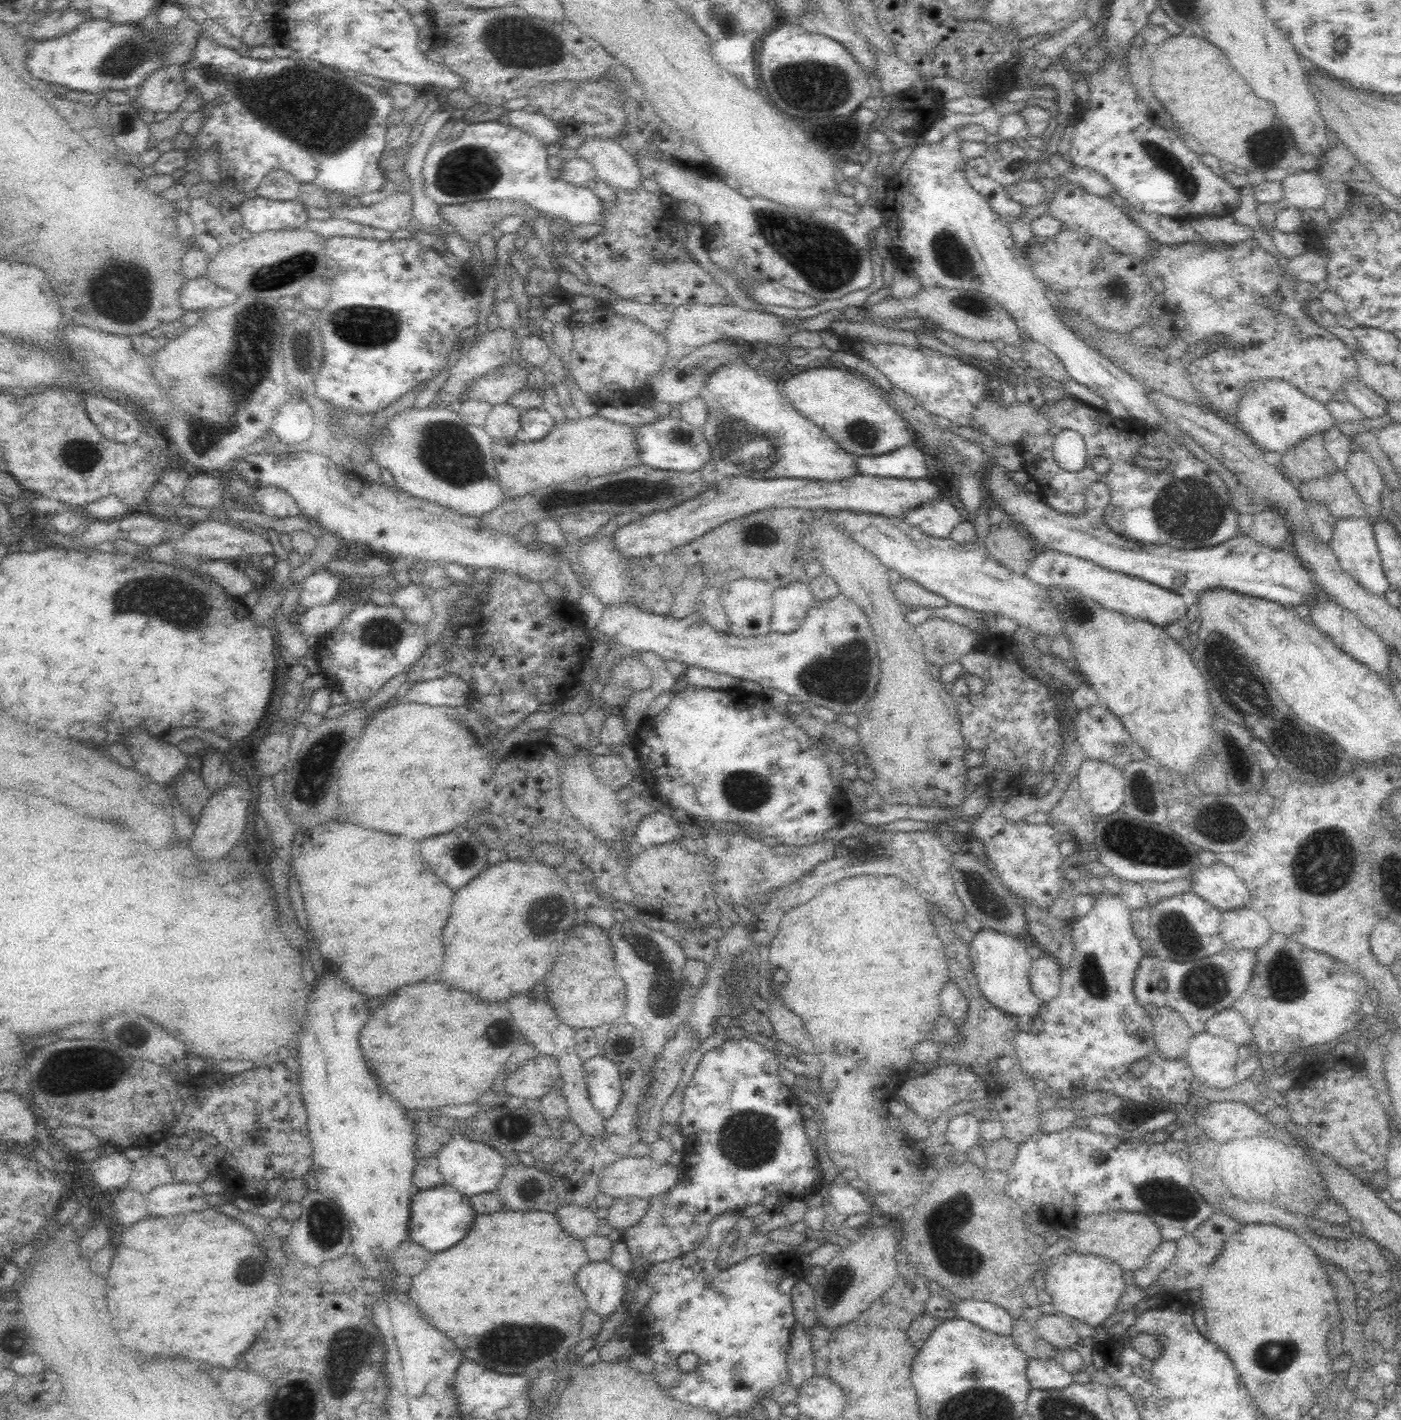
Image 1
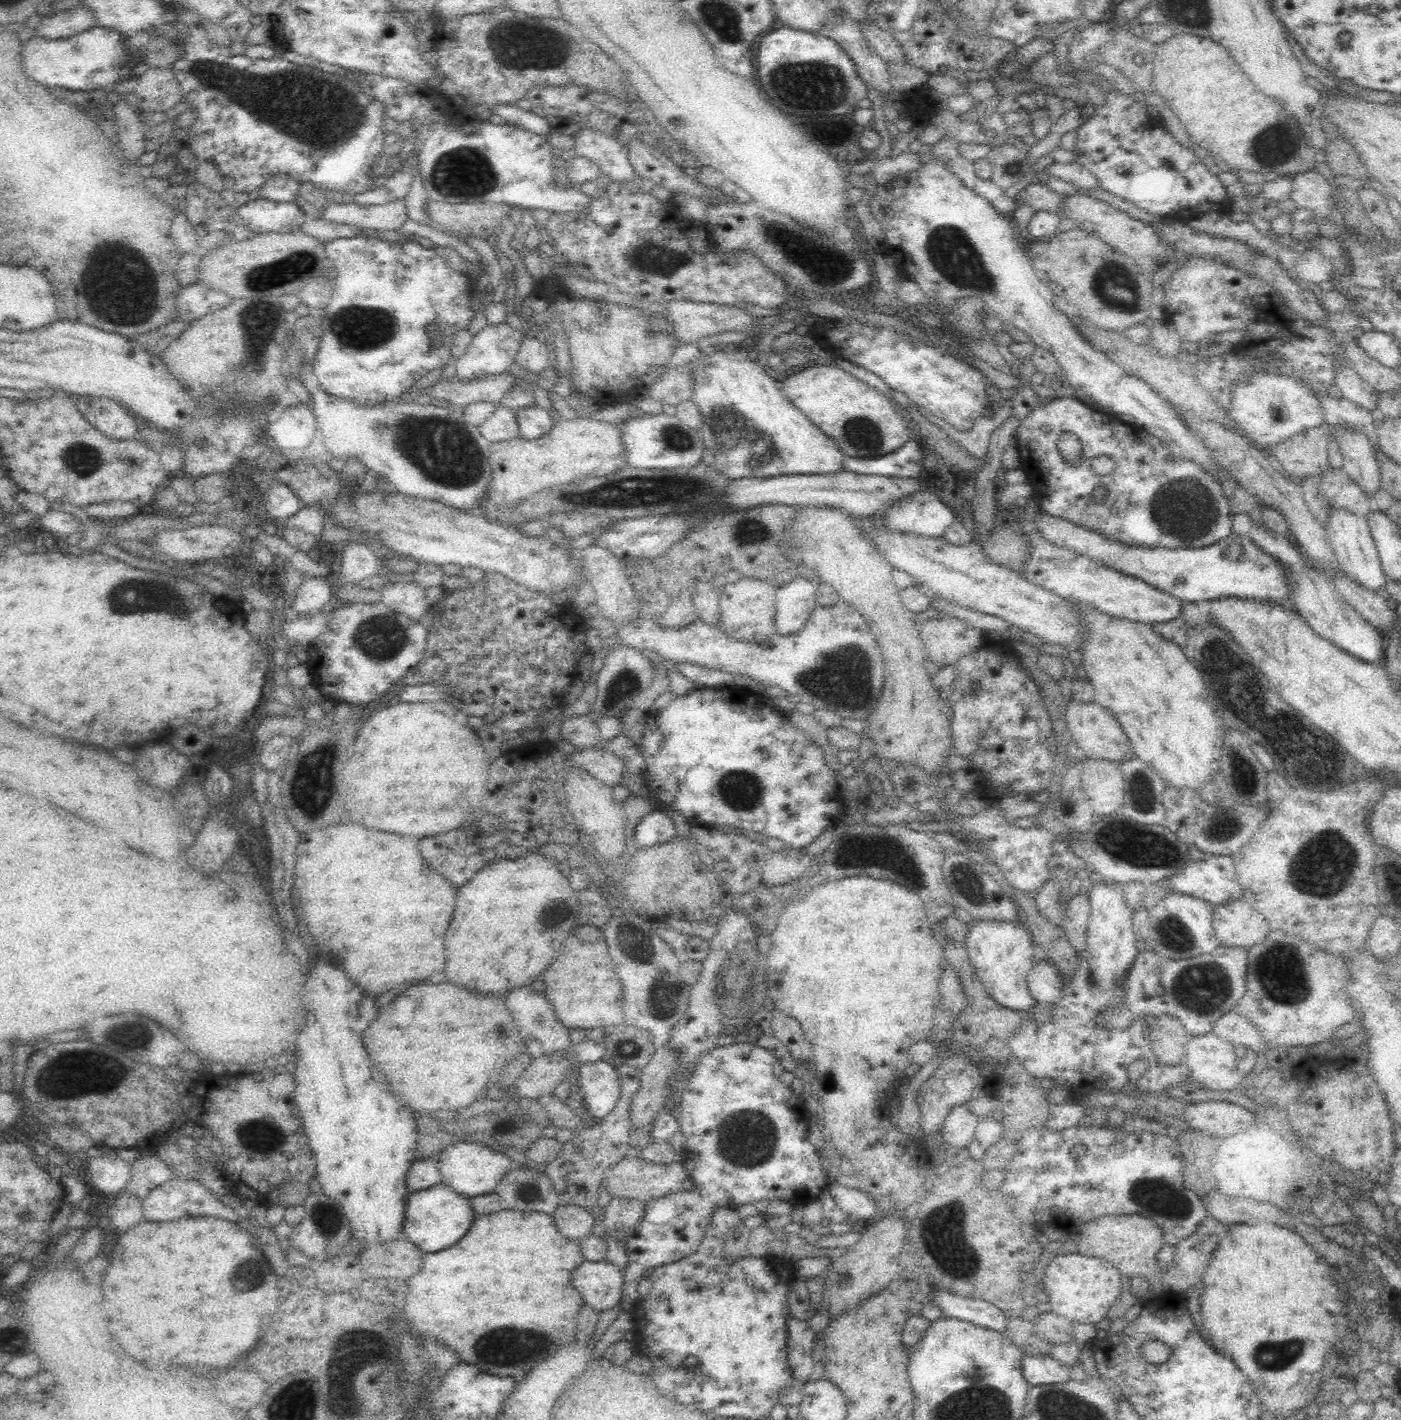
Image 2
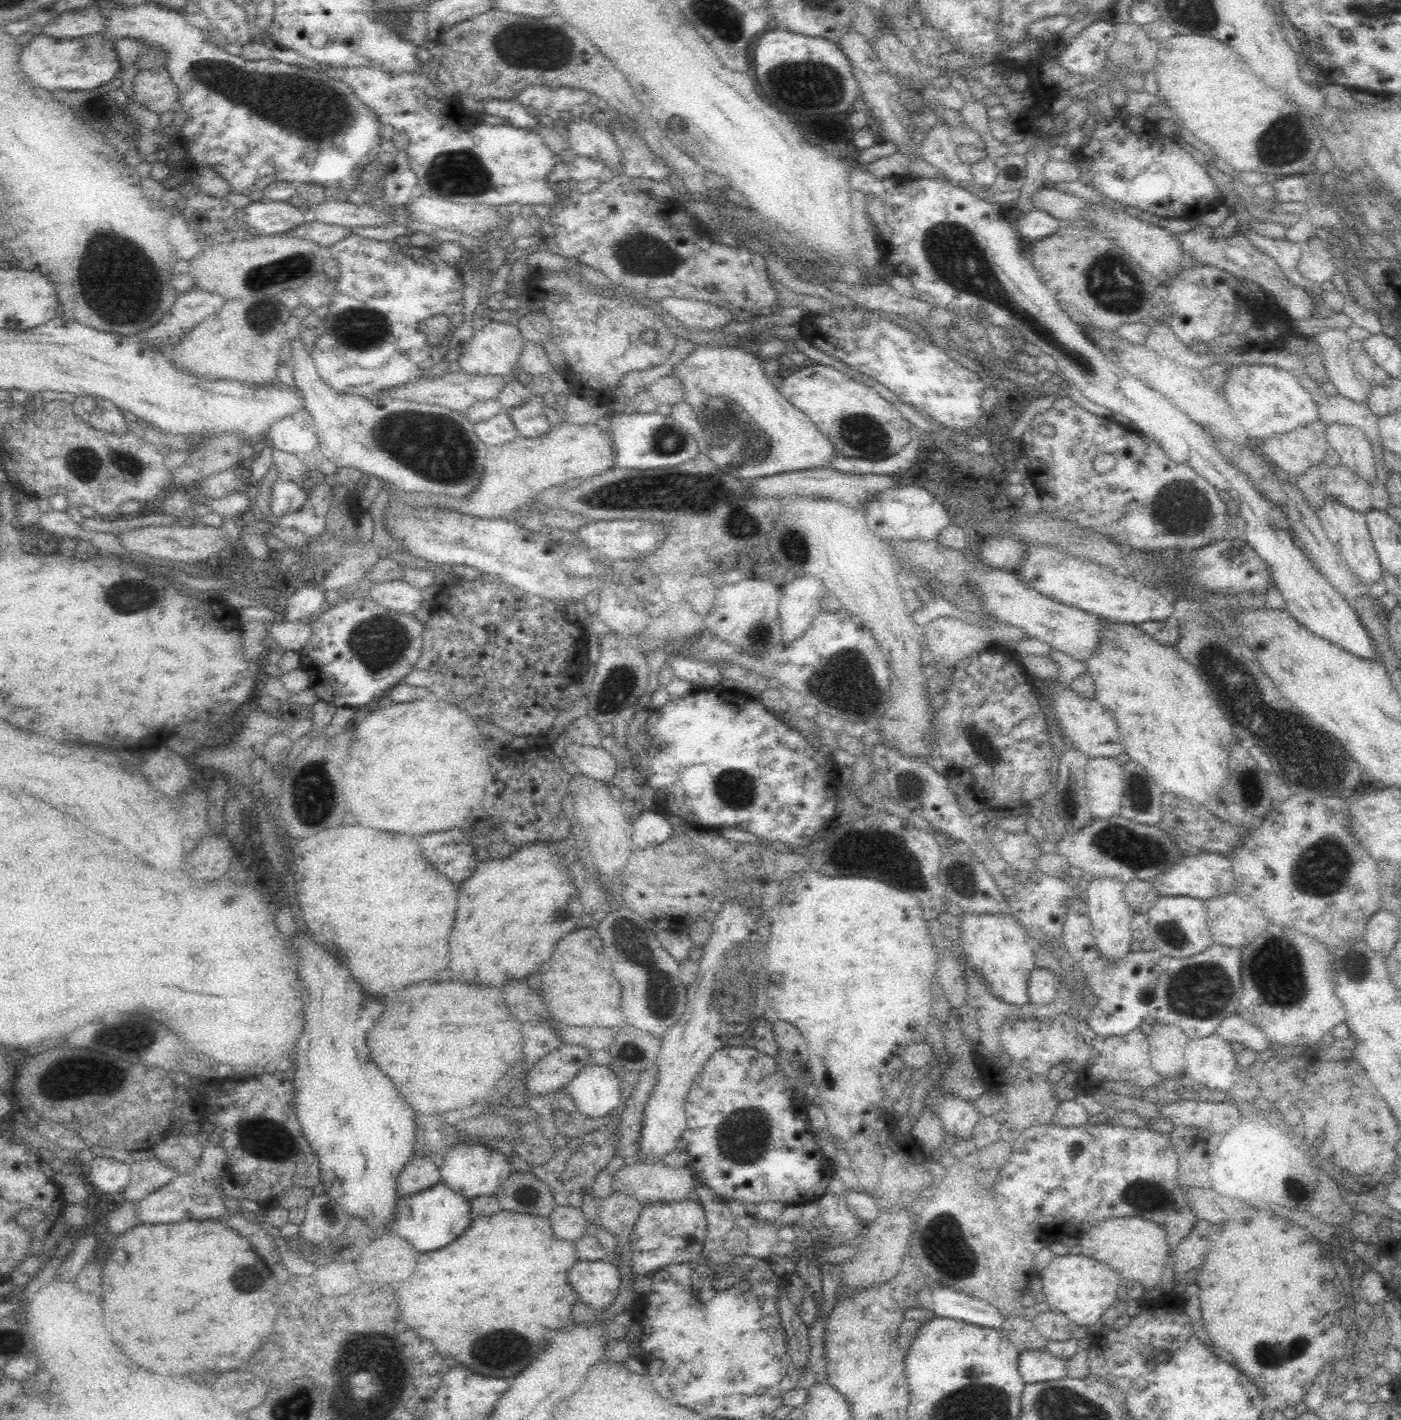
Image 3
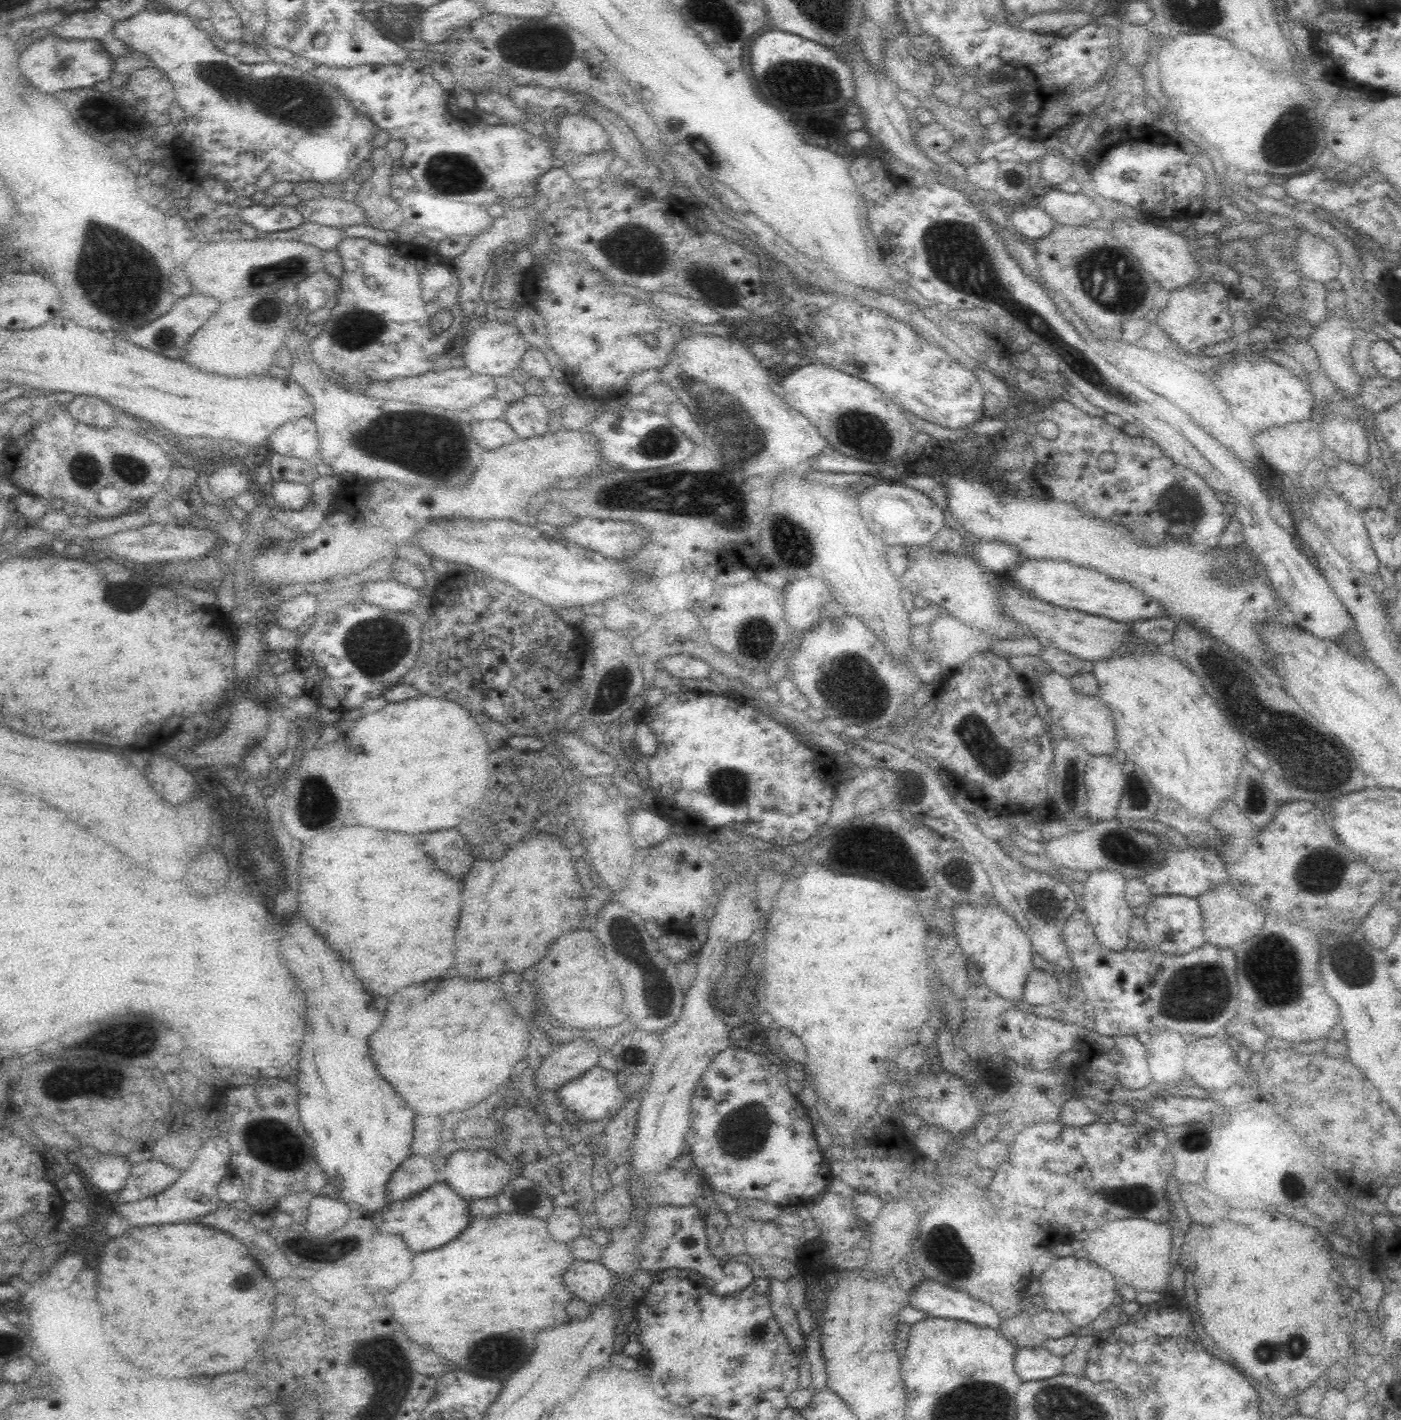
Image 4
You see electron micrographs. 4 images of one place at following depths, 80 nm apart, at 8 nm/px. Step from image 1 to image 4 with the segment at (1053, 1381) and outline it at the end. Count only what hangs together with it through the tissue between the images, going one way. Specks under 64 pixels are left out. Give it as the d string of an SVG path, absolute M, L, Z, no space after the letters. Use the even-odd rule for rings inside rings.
M1022 1346L1014 1354L1014 1370L1022 1382L1052 1378L1067 1371L1073 1362L1052 1354L1043 1346Z

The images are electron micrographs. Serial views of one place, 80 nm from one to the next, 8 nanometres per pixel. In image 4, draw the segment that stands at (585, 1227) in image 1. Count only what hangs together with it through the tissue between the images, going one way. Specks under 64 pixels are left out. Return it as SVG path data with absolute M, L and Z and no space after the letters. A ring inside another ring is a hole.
M553 1207L545 1221L550 1236L561 1243L569 1244L571 1240L586 1233L580 1213L570 1207Z

